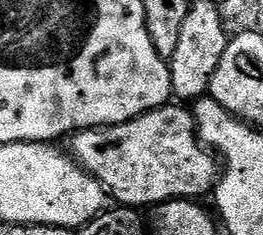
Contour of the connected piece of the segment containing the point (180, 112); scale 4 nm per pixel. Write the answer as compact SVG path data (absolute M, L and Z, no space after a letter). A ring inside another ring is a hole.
M177 103L164 105L162 109L145 113L127 123L108 125L105 129L85 129L81 133L72 134L72 141L73 160L85 172L96 177L97 182L105 188L106 194L112 200L114 197L117 200L114 202L121 207L154 207L165 201L201 199L204 193L212 194L217 184L218 162L214 154L201 144L195 132L192 112Z

